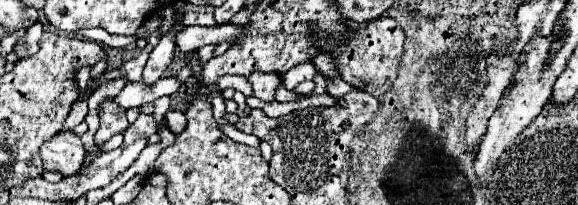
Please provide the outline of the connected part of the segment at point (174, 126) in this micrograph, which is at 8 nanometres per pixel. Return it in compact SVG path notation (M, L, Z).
M168 110L164 120L166 120L166 126L170 128L170 132L174 132L174 134L180 134L186 128L186 116L178 110Z

